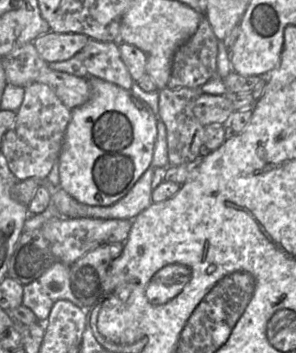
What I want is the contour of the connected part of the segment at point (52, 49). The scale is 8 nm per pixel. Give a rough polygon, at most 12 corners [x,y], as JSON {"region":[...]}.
{"region":[[49,31],[33,44],[47,63],[66,61],[88,43],[83,34]]}

